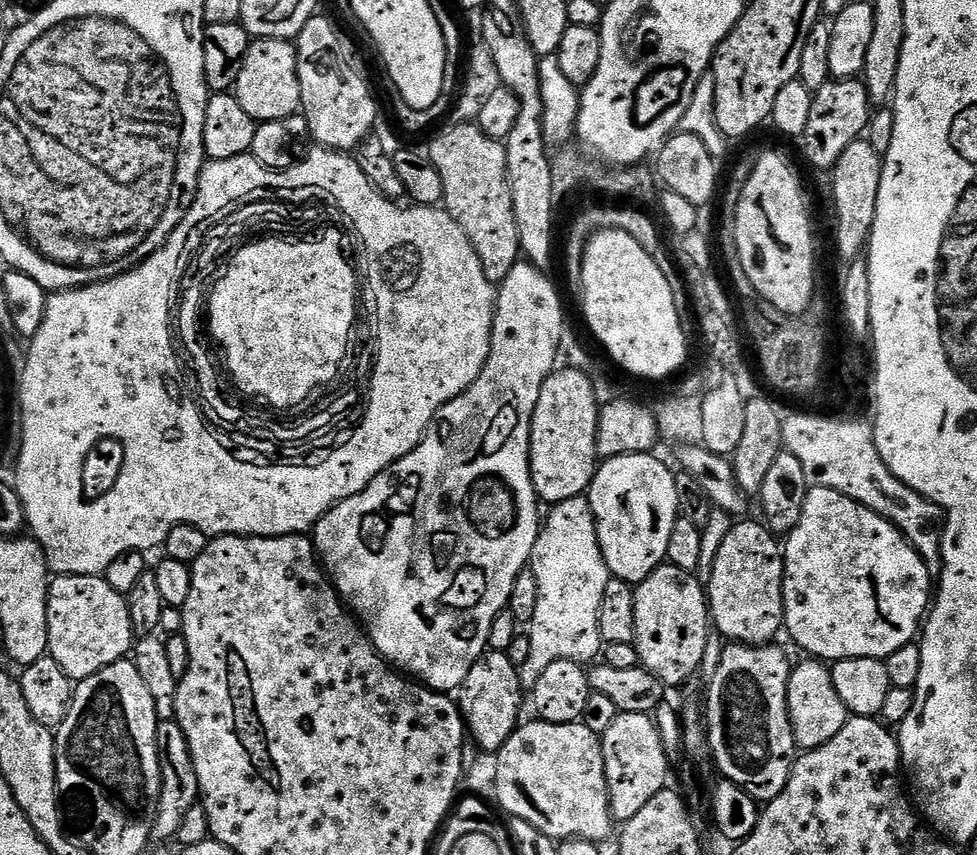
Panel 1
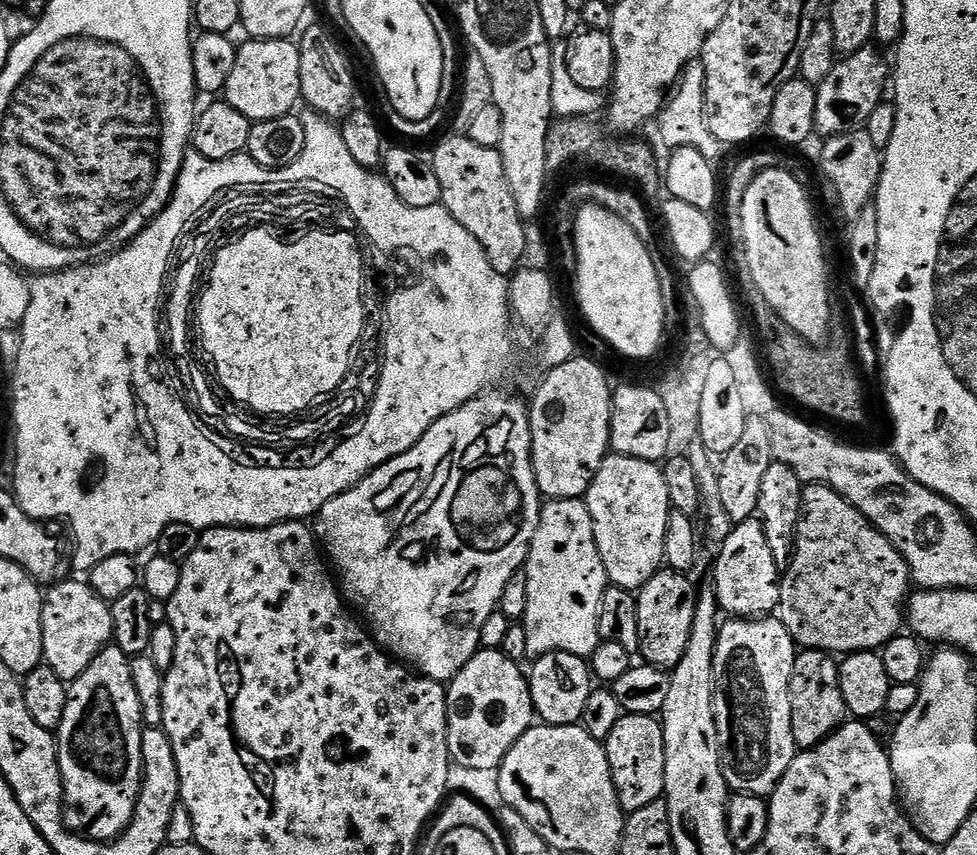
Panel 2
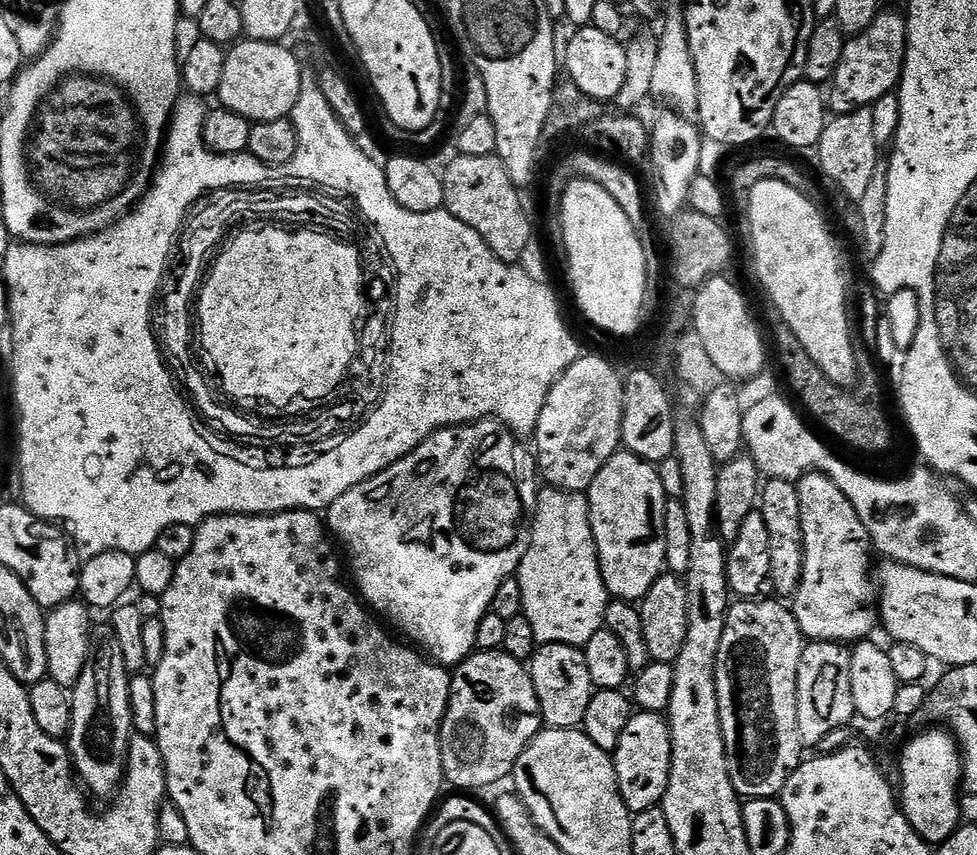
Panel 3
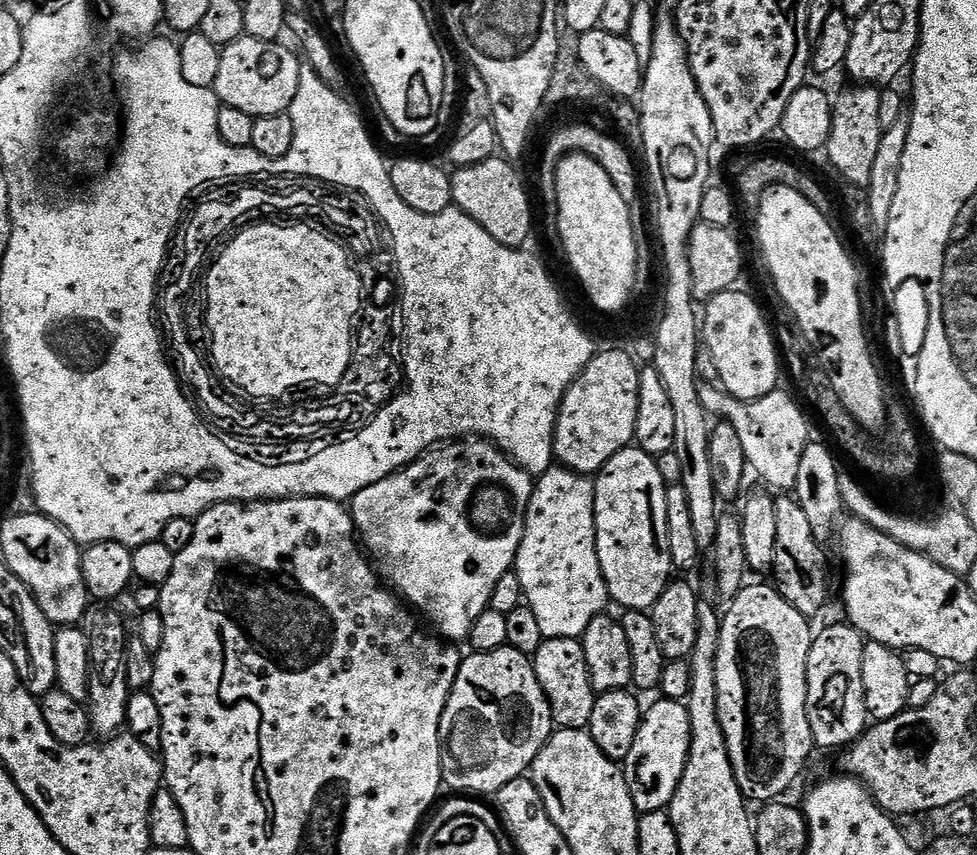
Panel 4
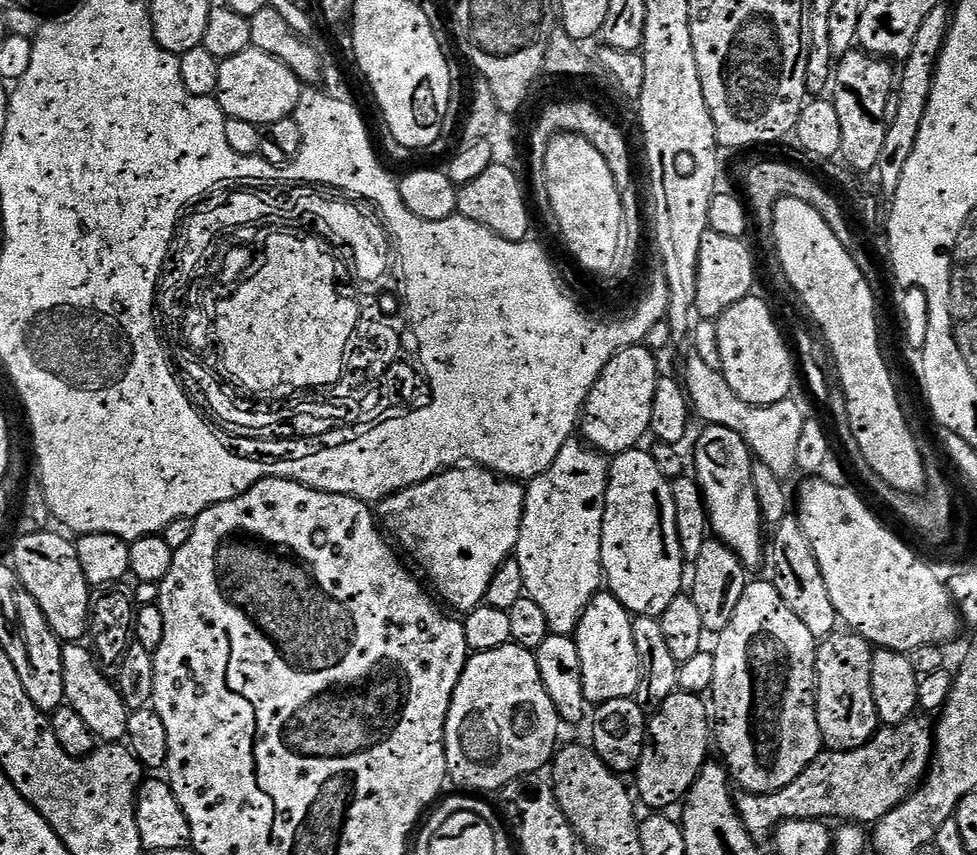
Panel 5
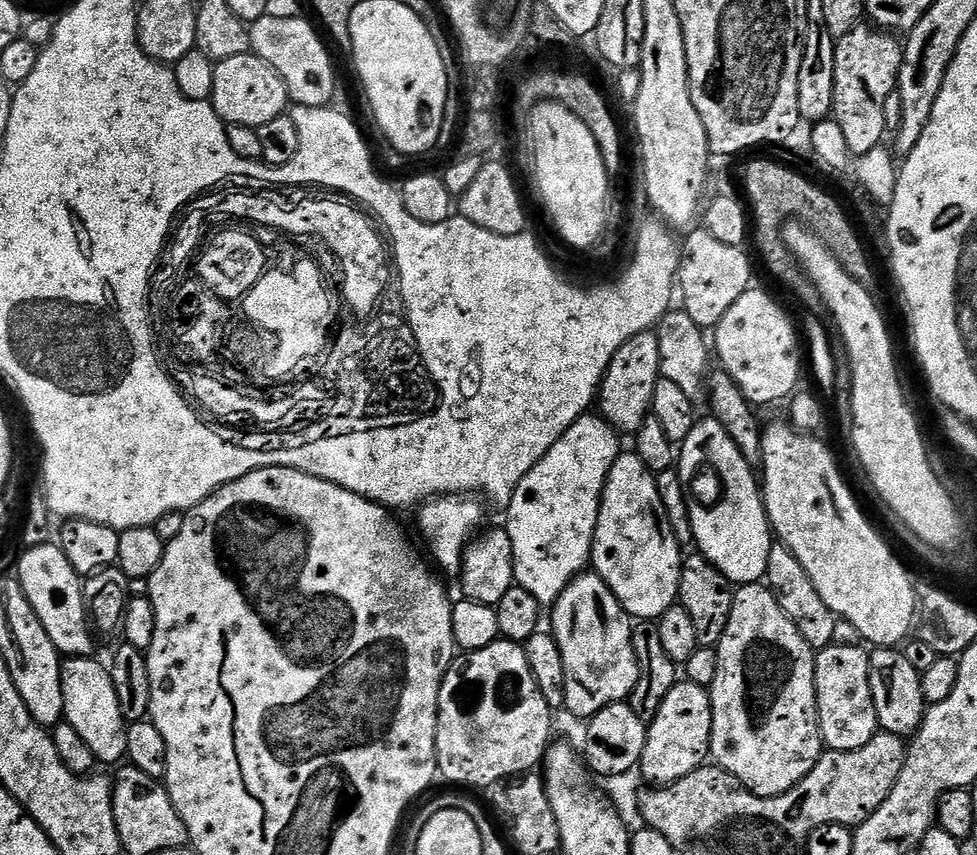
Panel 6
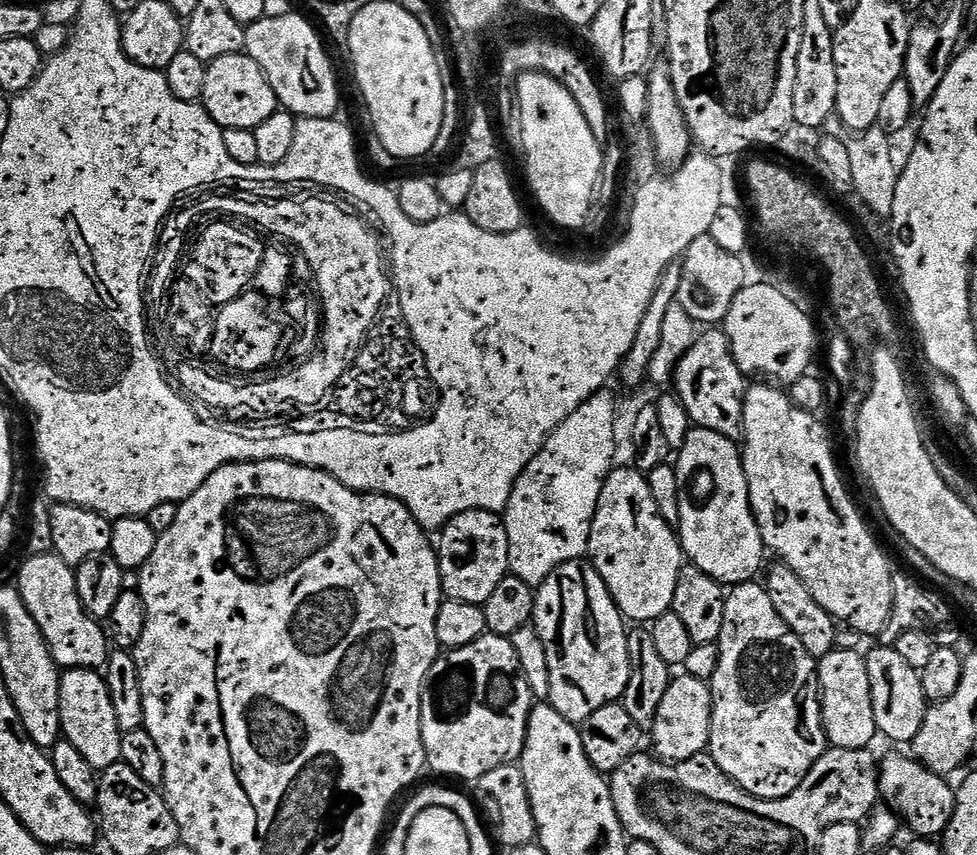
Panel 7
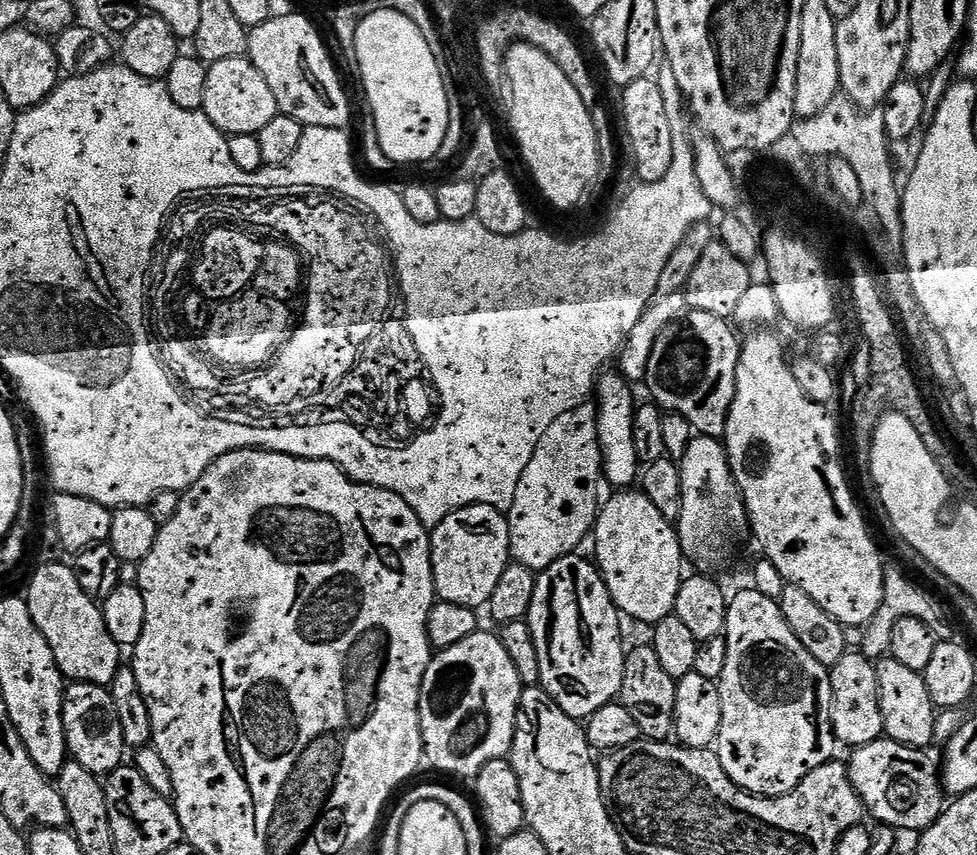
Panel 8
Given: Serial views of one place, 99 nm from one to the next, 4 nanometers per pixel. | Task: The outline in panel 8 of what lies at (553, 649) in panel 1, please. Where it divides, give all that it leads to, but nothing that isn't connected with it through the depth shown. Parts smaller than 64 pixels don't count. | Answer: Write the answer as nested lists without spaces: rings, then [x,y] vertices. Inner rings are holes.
[[[595,403],[579,404],[574,410],[566,410],[562,418],[554,418],[554,422],[538,442],[538,450],[534,450],[530,466],[522,470],[518,490],[514,490],[514,502],[506,510],[512,543],[511,559],[539,574],[554,562],[558,562],[558,558],[573,555],[579,549],[576,547],[587,536],[589,539],[593,531],[598,515],[598,501],[601,499],[600,484],[602,486],[603,474],[603,452],[599,445]]]

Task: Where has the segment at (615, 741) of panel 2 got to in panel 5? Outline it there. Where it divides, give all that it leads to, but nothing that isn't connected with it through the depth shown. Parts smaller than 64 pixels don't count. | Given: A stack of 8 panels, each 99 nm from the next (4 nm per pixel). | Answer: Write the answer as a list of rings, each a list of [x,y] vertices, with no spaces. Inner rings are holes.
[[[674,691],[667,696],[663,702],[661,702],[660,707],[655,709],[651,713],[650,719],[647,721],[646,724],[646,743],[644,749],[640,751],[640,759],[634,769],[634,777],[636,776],[636,792],[635,795],[638,797],[640,795],[640,800],[644,804],[649,804],[649,809],[652,810],[668,810],[668,807],[671,806],[672,803],[675,802],[676,799],[679,801],[681,797],[687,793],[688,789],[691,788],[693,782],[696,780],[697,774],[700,773],[701,768],[704,767],[706,761],[709,759],[708,756],[708,744],[710,748],[710,712],[709,709],[706,707],[705,701],[704,704],[699,695],[695,692],[682,692],[682,691]]]

